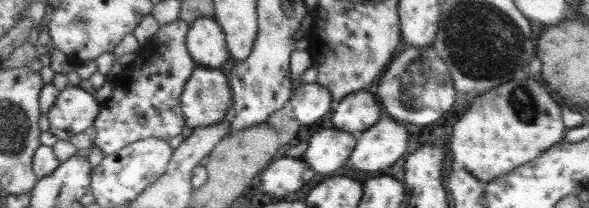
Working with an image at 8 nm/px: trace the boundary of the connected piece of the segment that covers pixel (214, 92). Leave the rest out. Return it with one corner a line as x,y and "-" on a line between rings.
197,66
181,94
181,111
190,129
208,128
230,118
233,92
218,68

